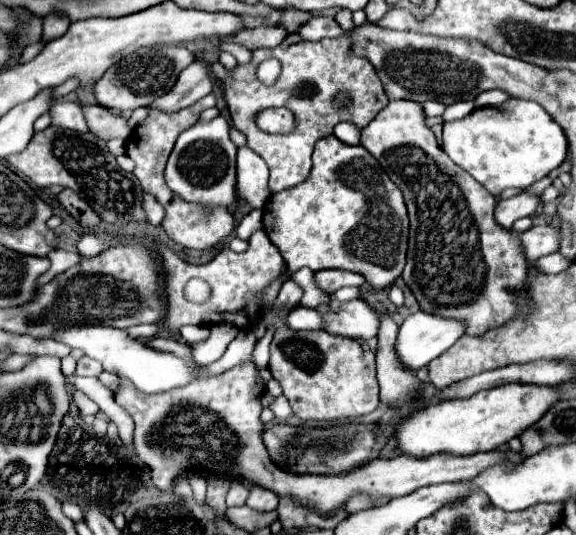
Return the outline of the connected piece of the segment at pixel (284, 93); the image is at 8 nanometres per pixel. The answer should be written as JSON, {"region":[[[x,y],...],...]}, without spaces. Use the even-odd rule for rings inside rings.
{"region":[[[289,35],[279,47],[257,49],[253,53],[251,63],[237,65],[231,71],[231,75],[227,75],[229,71],[221,65],[213,65],[213,73],[223,83],[225,101],[231,113],[231,123],[241,133],[245,133],[247,145],[257,155],[261,155],[269,165],[271,193],[285,191],[289,187],[295,187],[303,179],[307,179],[311,171],[311,153],[313,153],[315,141],[331,135],[337,121],[351,121],[363,129],[389,103],[373,65],[367,59],[357,57],[353,53],[353,45],[347,35],[341,35],[335,39],[321,39],[315,43],[303,41],[299,35]],[[271,57],[279,59],[283,69],[281,69],[279,81],[273,87],[267,87],[259,83],[255,71],[261,61]],[[339,93],[347,93],[347,97],[351,99],[351,105],[337,105]],[[269,107],[287,107],[295,113],[297,127],[293,133],[283,135],[285,139],[259,139],[265,135],[265,131],[261,131],[255,125],[255,117],[257,113]]]}

